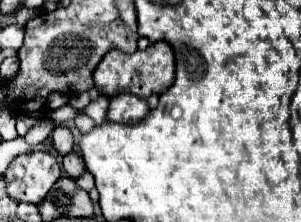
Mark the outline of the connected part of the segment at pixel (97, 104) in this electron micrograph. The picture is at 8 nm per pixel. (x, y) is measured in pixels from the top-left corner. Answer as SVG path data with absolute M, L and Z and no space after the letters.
M101 95L98 99L92 101L85 109L85 113L94 120L96 125L100 125L106 120L106 114L109 107L109 98Z

